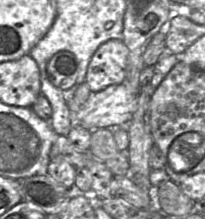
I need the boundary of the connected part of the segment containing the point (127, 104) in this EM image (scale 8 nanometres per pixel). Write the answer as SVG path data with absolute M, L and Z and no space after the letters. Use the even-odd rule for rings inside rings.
M124 84L91 92L80 110L72 113L72 127L78 125L92 131L130 123L137 109L137 100L138 94L130 93Z

